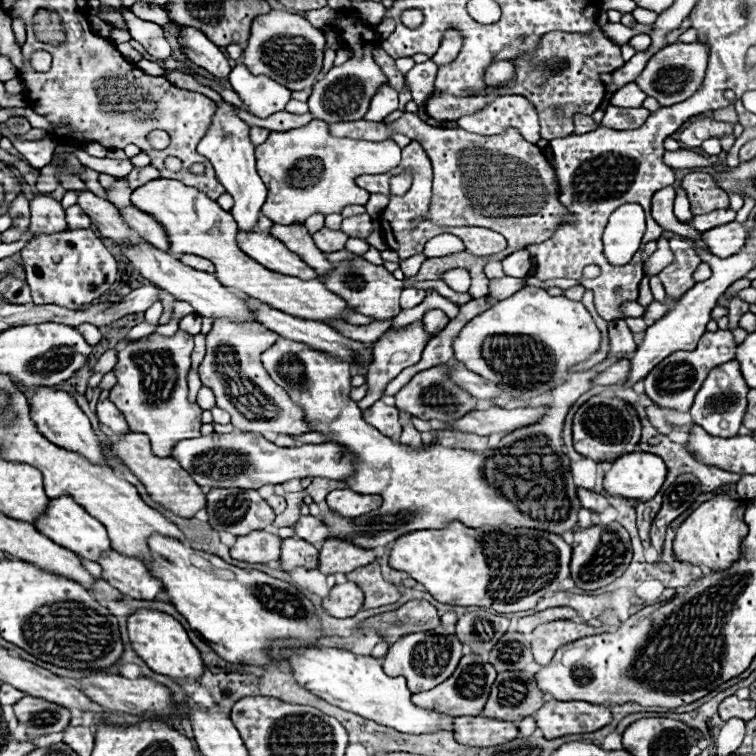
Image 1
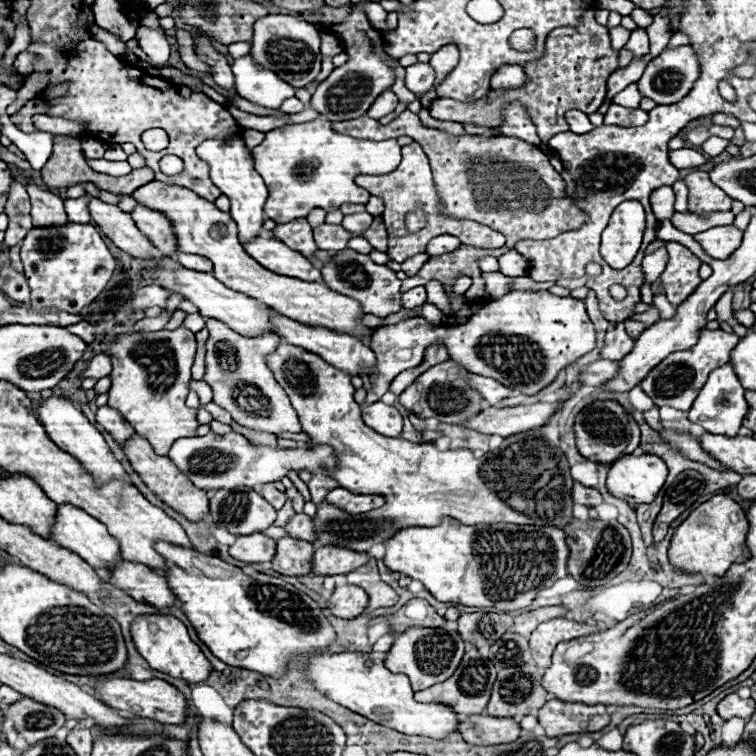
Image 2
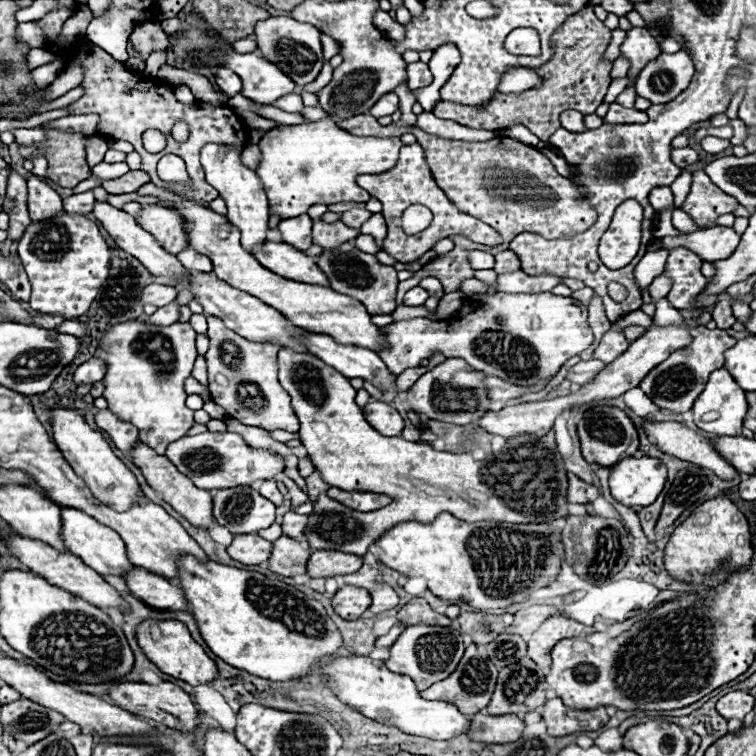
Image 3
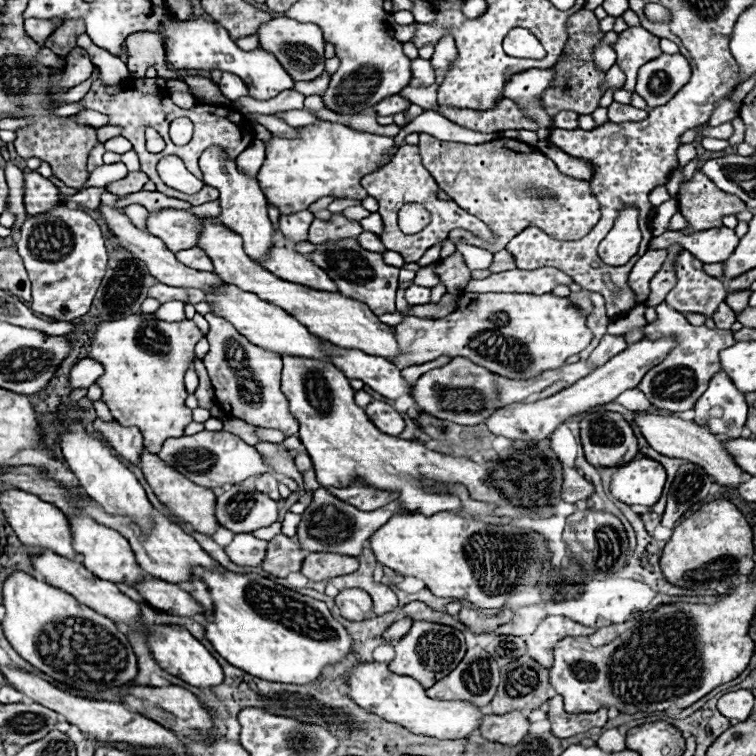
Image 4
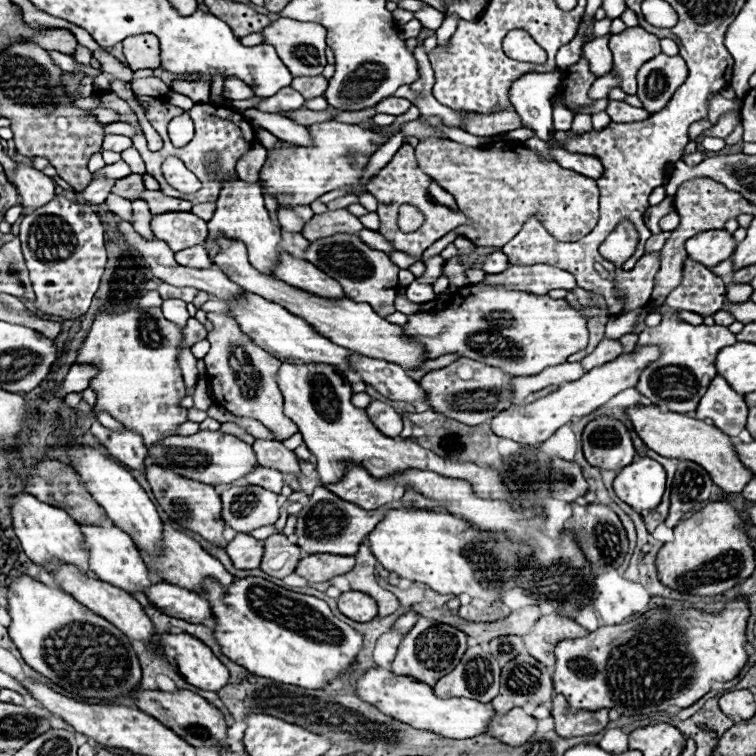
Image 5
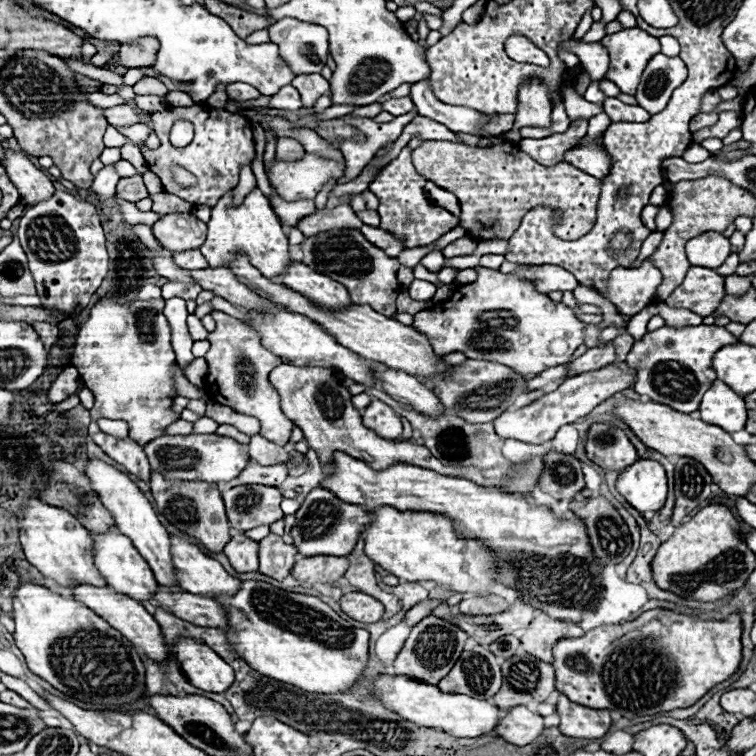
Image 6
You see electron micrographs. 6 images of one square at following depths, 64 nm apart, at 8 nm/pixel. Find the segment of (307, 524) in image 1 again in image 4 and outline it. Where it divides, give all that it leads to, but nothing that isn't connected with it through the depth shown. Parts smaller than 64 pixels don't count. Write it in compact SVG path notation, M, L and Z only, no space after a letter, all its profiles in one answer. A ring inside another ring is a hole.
M288 512L288 514L284 516L284 522L282 522L282 534L286 534L286 536L296 536L298 520L300 520L300 514Z

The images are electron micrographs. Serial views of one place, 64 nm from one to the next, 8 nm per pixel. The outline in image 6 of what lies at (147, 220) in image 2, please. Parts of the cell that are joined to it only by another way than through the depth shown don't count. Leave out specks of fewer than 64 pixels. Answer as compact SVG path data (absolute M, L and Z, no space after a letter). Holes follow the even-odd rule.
M166 214L154 224L154 236L172 252L194 250L206 240L206 224L194 214Z

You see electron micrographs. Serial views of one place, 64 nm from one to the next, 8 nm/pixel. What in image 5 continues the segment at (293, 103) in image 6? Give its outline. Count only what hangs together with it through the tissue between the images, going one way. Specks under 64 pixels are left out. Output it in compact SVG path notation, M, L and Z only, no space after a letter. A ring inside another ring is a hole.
M286 86L278 94L266 98L264 102L260 102L254 108L262 110L262 112L280 112L280 110L300 110L302 106L304 106L304 98L294 88Z

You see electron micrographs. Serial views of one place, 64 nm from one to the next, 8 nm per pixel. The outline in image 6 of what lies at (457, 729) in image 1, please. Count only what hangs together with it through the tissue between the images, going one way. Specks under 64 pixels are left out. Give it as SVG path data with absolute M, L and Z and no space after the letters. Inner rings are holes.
M514 706L496 726L498 736L516 746L526 746L534 742L542 734L542 730L546 730L544 718L528 710L526 706Z

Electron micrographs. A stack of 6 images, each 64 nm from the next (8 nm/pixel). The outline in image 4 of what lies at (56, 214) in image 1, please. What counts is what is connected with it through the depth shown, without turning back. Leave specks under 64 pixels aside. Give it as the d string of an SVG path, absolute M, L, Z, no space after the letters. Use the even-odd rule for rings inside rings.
M24 172L24 206L28 214L42 214L60 202L58 188L38 172Z

